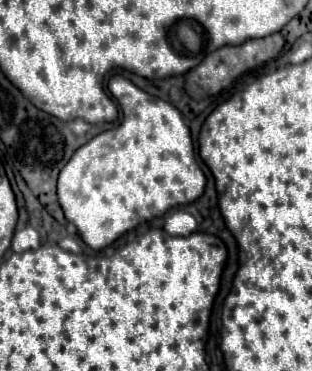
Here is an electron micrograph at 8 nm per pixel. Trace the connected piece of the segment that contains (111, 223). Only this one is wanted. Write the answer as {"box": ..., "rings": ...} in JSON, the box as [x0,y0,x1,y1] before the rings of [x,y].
{"box":[57,75,205,251],"rings":[[[113,75],[107,85],[111,95],[121,105],[121,125],[99,133],[85,145],[81,145],[67,161],[67,165],[59,171],[57,179],[57,197],[65,219],[77,227],[81,239],[95,251],[109,247],[117,237],[135,229],[139,223],[151,221],[171,207],[195,201],[205,189],[205,175],[195,163],[191,133],[183,123],[181,113],[171,103],[135,87],[123,75]]]}

